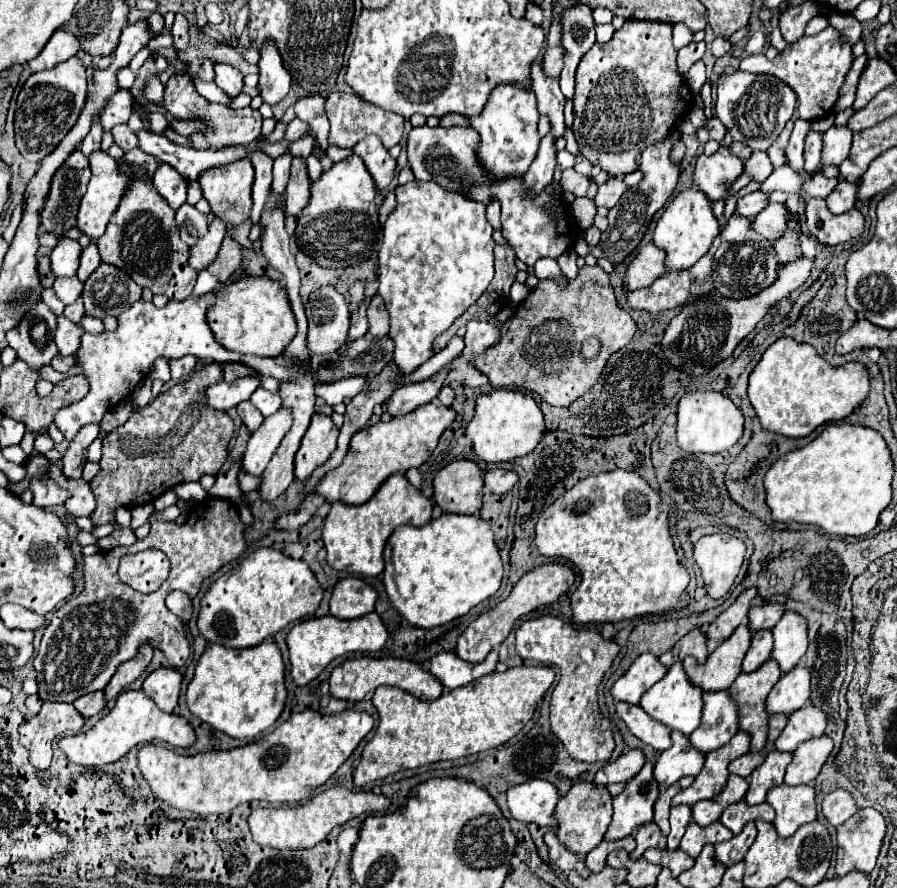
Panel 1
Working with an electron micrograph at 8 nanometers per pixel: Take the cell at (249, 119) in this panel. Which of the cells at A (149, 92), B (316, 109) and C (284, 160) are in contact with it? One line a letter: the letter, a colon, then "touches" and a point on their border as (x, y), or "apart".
A: touches (163, 94)
B: apart
C: apart

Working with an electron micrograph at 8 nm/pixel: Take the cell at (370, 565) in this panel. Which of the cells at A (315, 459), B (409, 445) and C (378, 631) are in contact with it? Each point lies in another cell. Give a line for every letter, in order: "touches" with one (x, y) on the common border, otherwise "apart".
A: apart
B: touches (371, 496)
C: apart

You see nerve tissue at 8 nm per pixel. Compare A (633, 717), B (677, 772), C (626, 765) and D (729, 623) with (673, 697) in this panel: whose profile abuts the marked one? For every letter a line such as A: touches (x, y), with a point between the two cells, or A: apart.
A: touches (654, 718)
B: touches (680, 732)
C: apart
D: apart

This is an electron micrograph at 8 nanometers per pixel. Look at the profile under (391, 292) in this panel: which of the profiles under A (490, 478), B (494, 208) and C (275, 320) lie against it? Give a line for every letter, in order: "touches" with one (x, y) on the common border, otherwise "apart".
A: apart
B: touches (487, 219)
C: apart

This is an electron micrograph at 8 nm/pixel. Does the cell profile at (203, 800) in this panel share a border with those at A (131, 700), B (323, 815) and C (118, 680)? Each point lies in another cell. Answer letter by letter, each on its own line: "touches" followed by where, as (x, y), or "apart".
A: touches (159, 743)
B: touches (294, 803)
C: apart

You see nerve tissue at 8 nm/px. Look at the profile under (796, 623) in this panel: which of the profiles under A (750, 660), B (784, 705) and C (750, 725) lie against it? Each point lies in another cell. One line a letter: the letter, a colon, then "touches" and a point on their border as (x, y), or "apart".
A: touches (773, 643)
B: touches (792, 669)
C: touches (776, 664)

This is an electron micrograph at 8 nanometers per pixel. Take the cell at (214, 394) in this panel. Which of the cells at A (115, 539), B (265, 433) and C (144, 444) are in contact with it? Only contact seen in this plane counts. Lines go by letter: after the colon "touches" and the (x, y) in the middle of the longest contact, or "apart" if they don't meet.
A: apart
B: apart
C: touches (208, 402)

